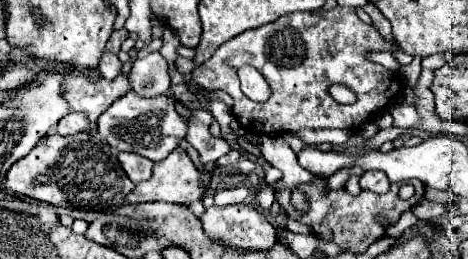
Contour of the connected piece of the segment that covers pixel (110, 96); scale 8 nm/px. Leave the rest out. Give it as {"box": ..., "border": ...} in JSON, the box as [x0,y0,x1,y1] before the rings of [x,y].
{"box":[64,72,132,130],"border":[[[66,72],[66,74],[68,74],[68,78],[66,78],[66,82],[64,82],[64,98],[68,100],[68,104],[72,106],[72,110],[84,112],[84,114],[90,118],[92,130],[96,128],[98,116],[100,116],[116,98],[124,96],[124,94],[132,88],[132,86],[130,86],[130,80],[128,80],[128,74],[120,74],[120,76],[116,76],[114,80],[100,80],[98,84],[90,84],[82,72]]]}

